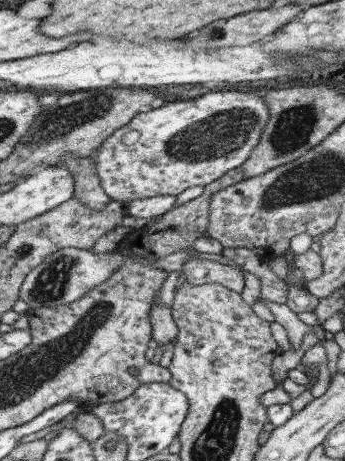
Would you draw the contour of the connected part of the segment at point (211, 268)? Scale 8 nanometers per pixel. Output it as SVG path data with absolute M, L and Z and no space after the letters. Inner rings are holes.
M201 258L187 259L180 270L186 276L185 283L204 285L208 283L222 284L234 293L242 293L244 276L234 266L228 266L212 260Z

